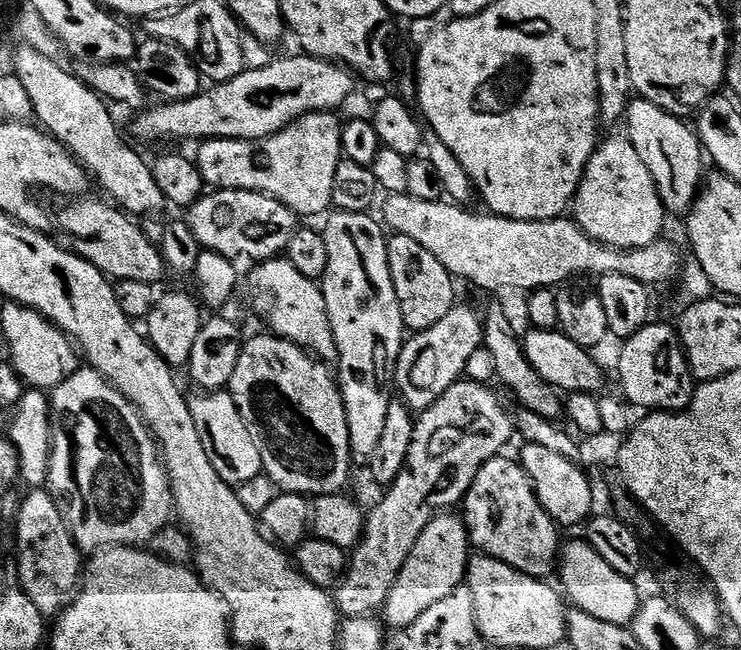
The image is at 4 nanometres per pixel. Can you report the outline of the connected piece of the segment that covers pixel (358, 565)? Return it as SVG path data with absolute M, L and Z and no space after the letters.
M464 378L450 385L433 405L419 413L420 421L412 432L412 440L407 441L406 463L396 474L395 480L391 481L388 489L392 489L381 498L380 505L372 513L367 513L360 542L351 549L350 559L343 573L344 581L335 585L334 603L341 617L372 616L383 609L402 566L408 561L418 538L426 530L428 523L424 521L424 498L434 486L434 448L428 448L428 442L434 436L434 428L458 422L456 418L462 412L458 410L456 402L484 402L484 408L492 408L493 398L494 404L498 406L501 397L497 389L475 384Z

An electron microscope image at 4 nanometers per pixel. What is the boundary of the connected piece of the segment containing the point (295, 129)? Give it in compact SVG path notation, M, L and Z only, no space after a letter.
M311 112L301 120L288 124L280 132L275 132L267 140L253 143L250 140L229 140L227 138L213 139L211 143L204 142L199 146L200 152L208 156L212 152L212 180L217 189L232 189L234 191L262 192L280 200L300 218L305 216L320 216L331 209L331 191L334 185L335 172L342 161L340 147L341 121L335 120L332 112Z

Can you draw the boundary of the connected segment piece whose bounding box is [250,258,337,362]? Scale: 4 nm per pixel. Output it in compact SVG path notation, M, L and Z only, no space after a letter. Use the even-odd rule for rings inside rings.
M287 258L269 259L259 263L256 268L250 276L254 281L252 282L253 290L278 294L280 308L276 310L276 314L282 314L282 310L284 310L284 335L282 337L306 350L311 350L317 357L322 356L320 358L323 361L335 361L337 348L333 340L321 287L315 281L299 274ZM282 294L284 294L284 298L282 298Z

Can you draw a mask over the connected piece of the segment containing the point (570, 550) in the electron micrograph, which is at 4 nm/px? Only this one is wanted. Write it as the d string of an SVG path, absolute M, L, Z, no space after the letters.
M581 539L581 541L574 541L573 544L563 545L562 559L558 564L558 576L559 572L564 579L563 591L569 601L572 599L571 603L575 607L602 622L631 625L632 619L640 609L642 596L636 593L635 583L612 569L588 542Z

